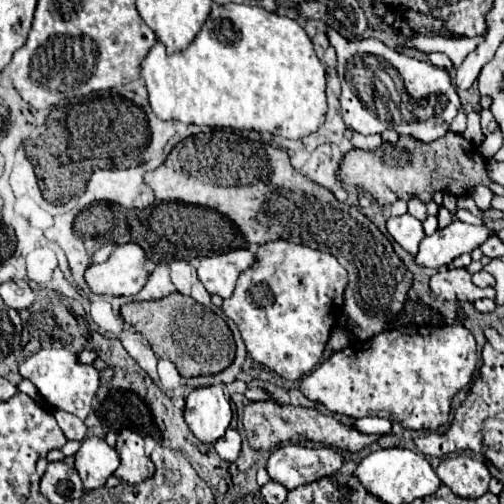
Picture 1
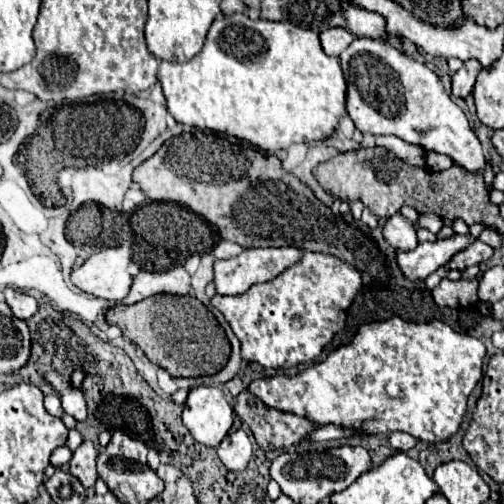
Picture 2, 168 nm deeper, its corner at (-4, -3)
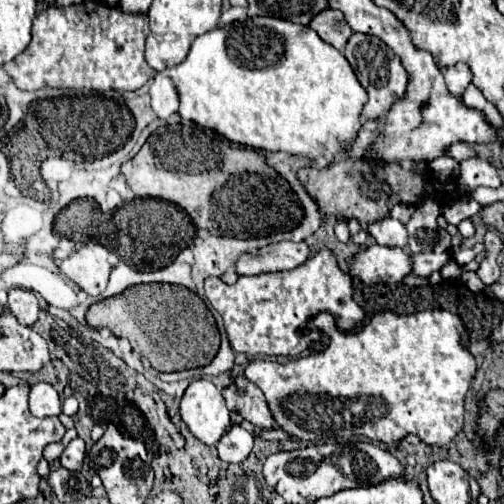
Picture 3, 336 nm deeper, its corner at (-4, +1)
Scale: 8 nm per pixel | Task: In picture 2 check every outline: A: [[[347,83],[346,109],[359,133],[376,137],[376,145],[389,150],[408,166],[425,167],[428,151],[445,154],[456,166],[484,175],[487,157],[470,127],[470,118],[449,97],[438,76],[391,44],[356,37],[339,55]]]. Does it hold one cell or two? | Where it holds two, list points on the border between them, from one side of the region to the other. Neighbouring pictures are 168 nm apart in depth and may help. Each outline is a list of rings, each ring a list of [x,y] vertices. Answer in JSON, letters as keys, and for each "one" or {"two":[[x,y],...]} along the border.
{"A":{"two":[[376,137],[386,134],[397,135],[404,141],[422,145],[427,151]]}}

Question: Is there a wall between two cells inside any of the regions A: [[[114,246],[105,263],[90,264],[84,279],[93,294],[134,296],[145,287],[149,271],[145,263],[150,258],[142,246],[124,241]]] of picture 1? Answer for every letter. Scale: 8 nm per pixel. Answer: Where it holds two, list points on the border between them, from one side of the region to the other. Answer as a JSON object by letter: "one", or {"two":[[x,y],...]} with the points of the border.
{"A":"one"}

